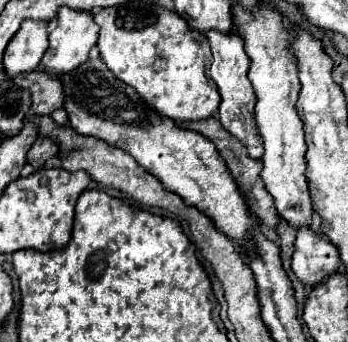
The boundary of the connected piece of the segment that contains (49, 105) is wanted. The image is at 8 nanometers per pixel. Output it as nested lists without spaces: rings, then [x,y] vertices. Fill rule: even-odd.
[[[34,70],[30,74],[18,76],[16,84],[28,88],[32,94],[32,110],[38,116],[48,116],[64,106],[64,88],[56,76],[44,76],[44,72]]]

